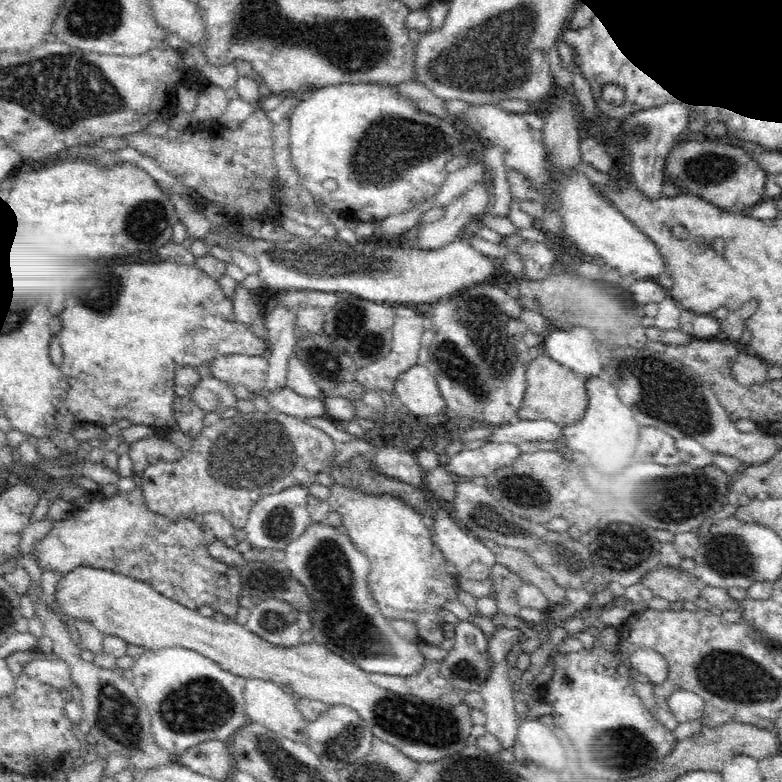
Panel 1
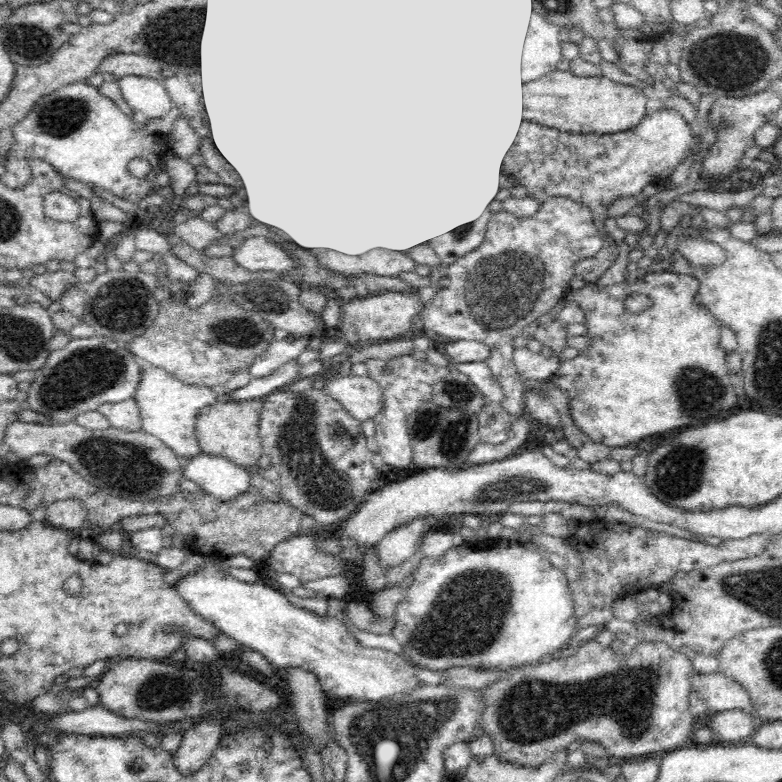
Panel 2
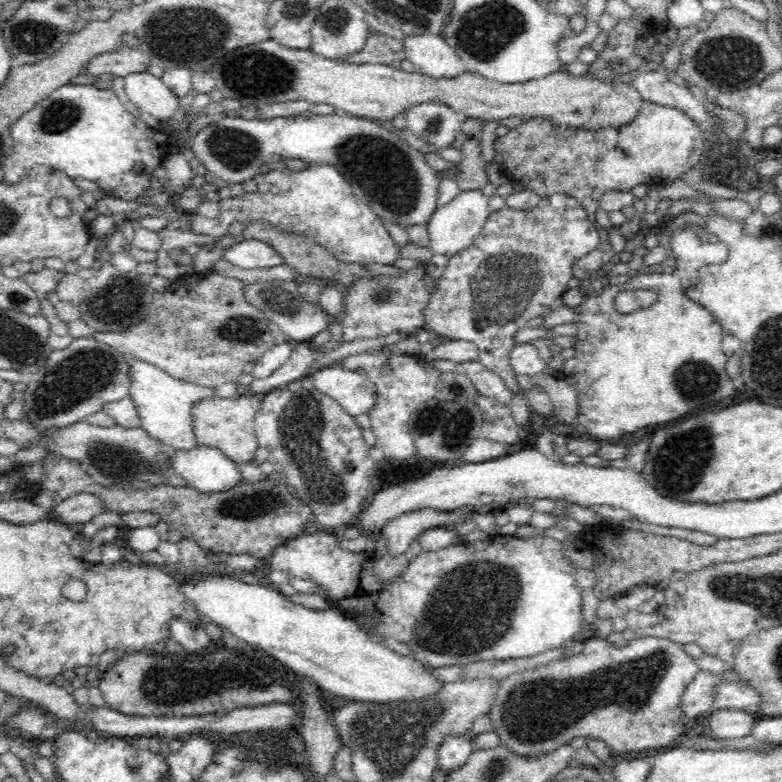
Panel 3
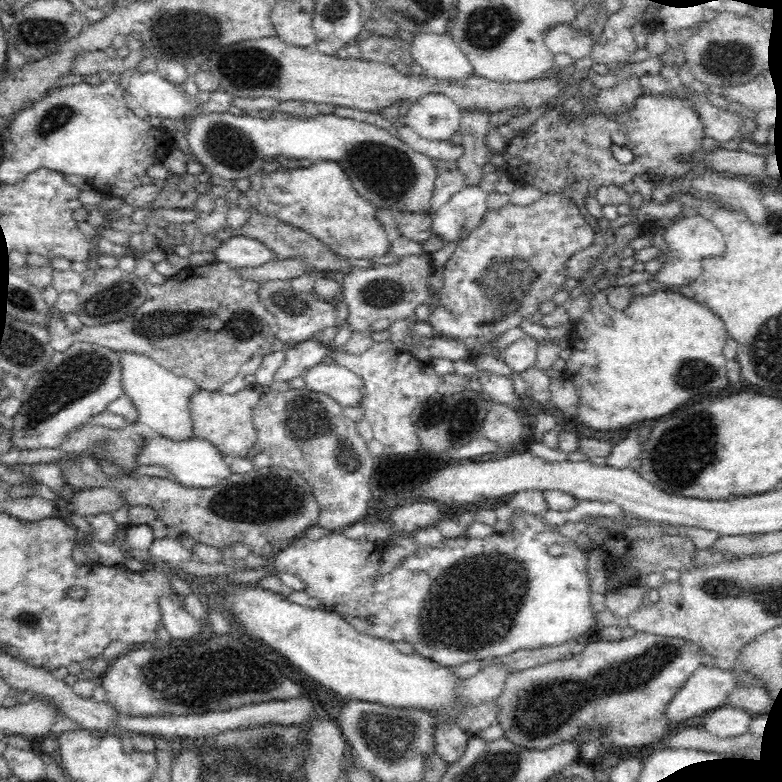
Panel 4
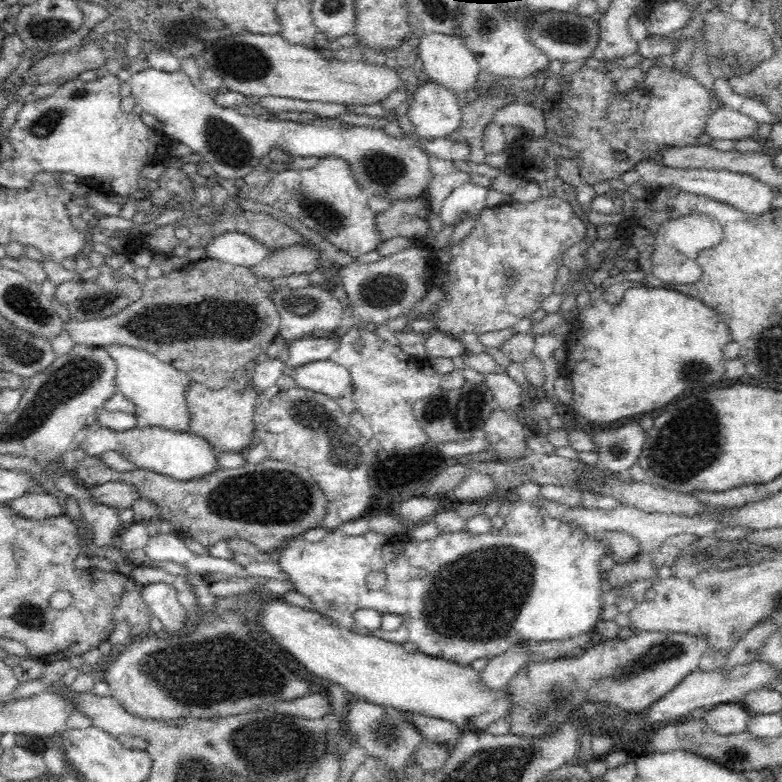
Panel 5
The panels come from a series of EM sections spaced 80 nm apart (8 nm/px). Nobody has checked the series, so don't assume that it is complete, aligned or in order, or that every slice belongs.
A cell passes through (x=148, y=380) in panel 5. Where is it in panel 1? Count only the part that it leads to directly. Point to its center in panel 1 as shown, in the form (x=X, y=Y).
(x=607, y=434)

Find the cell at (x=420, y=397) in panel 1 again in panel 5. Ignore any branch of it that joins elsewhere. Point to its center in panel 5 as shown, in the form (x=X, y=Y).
(x=326, y=377)

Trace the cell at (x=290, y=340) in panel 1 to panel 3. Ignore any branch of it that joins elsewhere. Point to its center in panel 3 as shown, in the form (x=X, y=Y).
(x=523, y=261)

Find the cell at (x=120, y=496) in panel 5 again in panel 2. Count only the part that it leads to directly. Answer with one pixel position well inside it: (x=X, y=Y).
(x=73, y=514)

